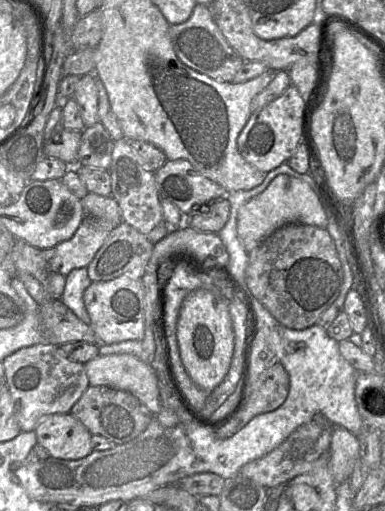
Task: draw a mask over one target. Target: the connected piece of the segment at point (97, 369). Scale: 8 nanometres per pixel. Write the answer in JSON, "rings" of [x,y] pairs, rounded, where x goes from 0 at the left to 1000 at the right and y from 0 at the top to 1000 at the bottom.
{"rings":[[[335,693],[255,695],[218,712],[234,755],[273,755],[330,765],[408,814],[423,795],[413,777],[408,740],[392,714]]]}

